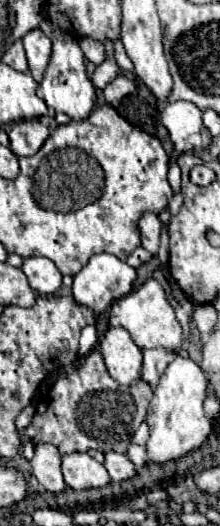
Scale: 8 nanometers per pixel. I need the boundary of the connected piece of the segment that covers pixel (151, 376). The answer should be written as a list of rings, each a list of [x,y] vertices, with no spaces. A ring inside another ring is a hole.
[[[143,348],[143,380],[147,380],[149,384],[157,386],[161,374],[165,372],[165,368],[171,364],[171,360],[175,360],[175,356],[179,356],[179,352],[167,352],[167,348]]]

